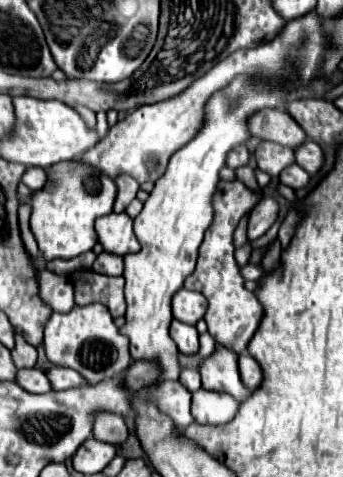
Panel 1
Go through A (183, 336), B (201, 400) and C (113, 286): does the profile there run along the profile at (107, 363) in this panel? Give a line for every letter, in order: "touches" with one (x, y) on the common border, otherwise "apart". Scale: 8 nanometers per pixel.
A: apart
B: apart
C: touches (98, 302)

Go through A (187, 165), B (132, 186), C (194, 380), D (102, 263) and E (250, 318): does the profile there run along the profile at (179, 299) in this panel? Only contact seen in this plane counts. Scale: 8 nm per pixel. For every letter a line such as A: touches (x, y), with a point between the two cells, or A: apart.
A: touches (171, 302)
B: apart
C: apart
D: apart
E: touches (202, 294)

